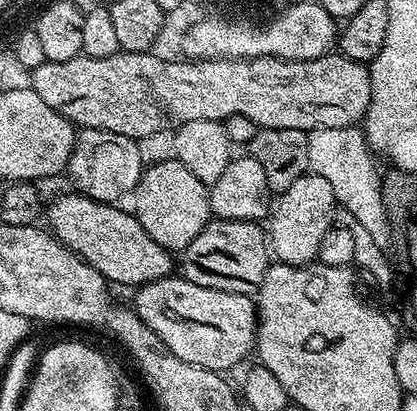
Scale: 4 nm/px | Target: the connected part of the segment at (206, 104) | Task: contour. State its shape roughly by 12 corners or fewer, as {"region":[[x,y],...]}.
{"region":[[80,54],[30,88],[80,129],[138,142],[242,114],[354,128],[361,60]]}

